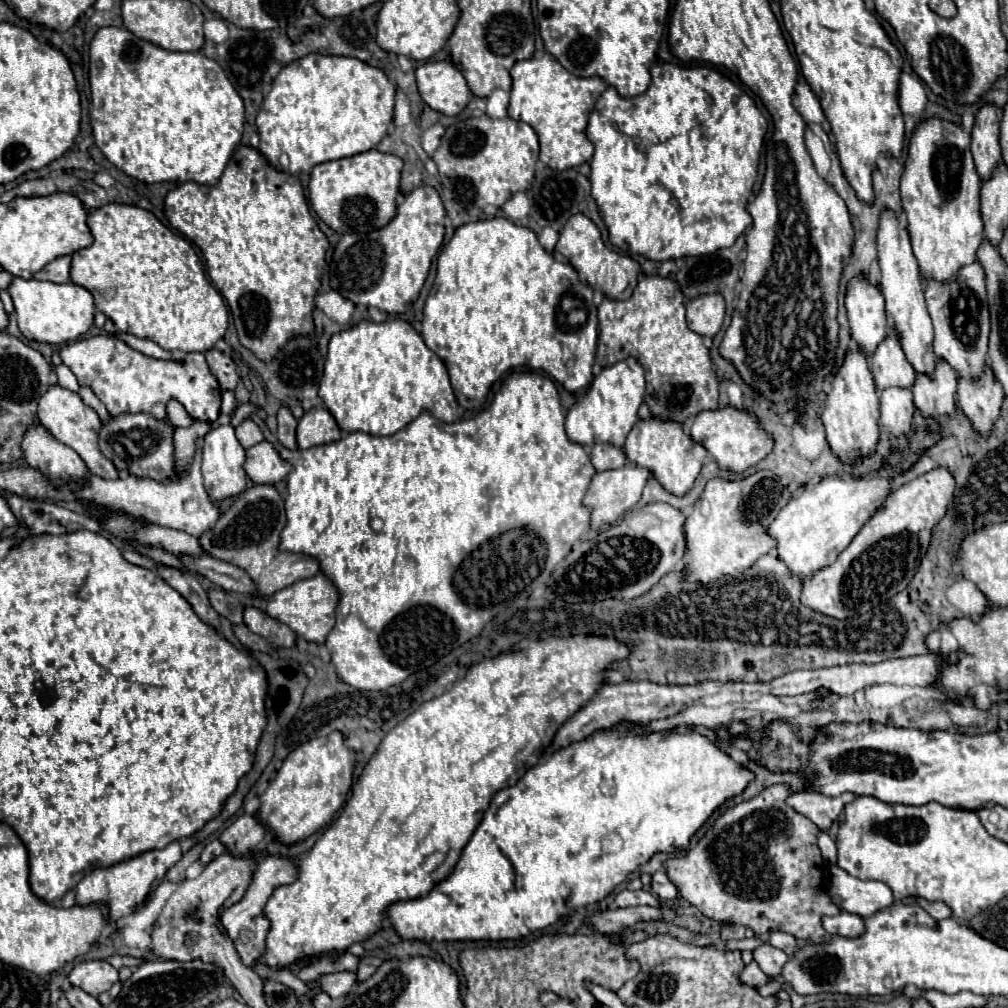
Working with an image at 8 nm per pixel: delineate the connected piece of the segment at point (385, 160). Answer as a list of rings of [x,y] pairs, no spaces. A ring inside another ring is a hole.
[[[369,150],[349,158],[317,164],[311,172],[309,202],[317,216],[341,236],[347,232],[373,232],[375,228],[387,226],[389,220],[395,218],[395,198],[399,192],[401,170],[401,158],[393,154],[383,154],[379,150]]]

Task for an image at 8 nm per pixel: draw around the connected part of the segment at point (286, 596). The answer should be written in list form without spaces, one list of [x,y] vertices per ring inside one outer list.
[[[317,574],[313,578],[307,580],[299,580],[279,592],[275,592],[265,606],[265,612],[279,620],[281,624],[287,624],[297,636],[305,638],[307,642],[317,642],[323,644],[329,630],[335,624],[335,606],[339,602],[339,592],[337,588],[329,582],[329,578],[325,578],[323,574]]]

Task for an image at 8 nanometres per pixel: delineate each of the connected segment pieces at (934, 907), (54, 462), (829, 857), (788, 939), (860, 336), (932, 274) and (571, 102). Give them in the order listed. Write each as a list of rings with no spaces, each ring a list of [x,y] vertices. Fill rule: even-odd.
[[[915,898],[913,904],[921,906],[921,908],[923,908],[931,918],[935,918],[935,920],[945,920],[945,918],[951,916],[951,910],[949,910],[947,904],[943,904],[943,902],[929,902],[929,900],[923,900],[923,898]]]
[[[41,424],[27,430],[21,448],[27,464],[43,470],[43,474],[55,484],[65,484],[71,480],[83,482],[81,478],[89,476],[89,470],[79,454],[73,448],[57,442]]]
[[[819,832],[817,844],[819,844],[819,850],[821,850],[821,854],[823,854],[823,860],[835,864],[835,862],[837,862],[837,846],[835,846],[835,840],[829,838],[827,832]]]
[[[775,930],[775,932],[769,934],[769,944],[775,946],[775,948],[779,948],[779,950],[783,950],[785,954],[793,954],[795,948],[797,948],[797,940],[791,934],[779,932],[779,930]]]
[[[857,276],[849,282],[845,306],[853,340],[863,354],[873,354],[889,334],[881,290],[871,286],[863,276]]]
[[[937,118],[921,122],[909,142],[909,158],[901,176],[901,204],[907,218],[913,254],[925,280],[947,282],[959,268],[975,262],[975,252],[983,242],[983,220],[979,214],[981,180],[975,172],[969,144],[971,136],[965,134],[961,126]]]
[[[547,52],[541,58],[517,62],[511,68],[511,78],[513,88],[509,102],[509,118],[527,122],[537,132],[541,144],[539,160],[551,170],[559,172],[589,162],[593,156],[593,144],[585,136],[587,118],[607,84],[601,78],[573,76]]]

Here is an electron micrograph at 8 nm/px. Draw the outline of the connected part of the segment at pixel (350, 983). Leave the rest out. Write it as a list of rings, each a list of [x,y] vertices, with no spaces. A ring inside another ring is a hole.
[[[335,972],[335,974],[325,974],[319,978],[321,990],[327,992],[331,998],[341,998],[345,996],[353,986],[355,986],[355,972]]]

